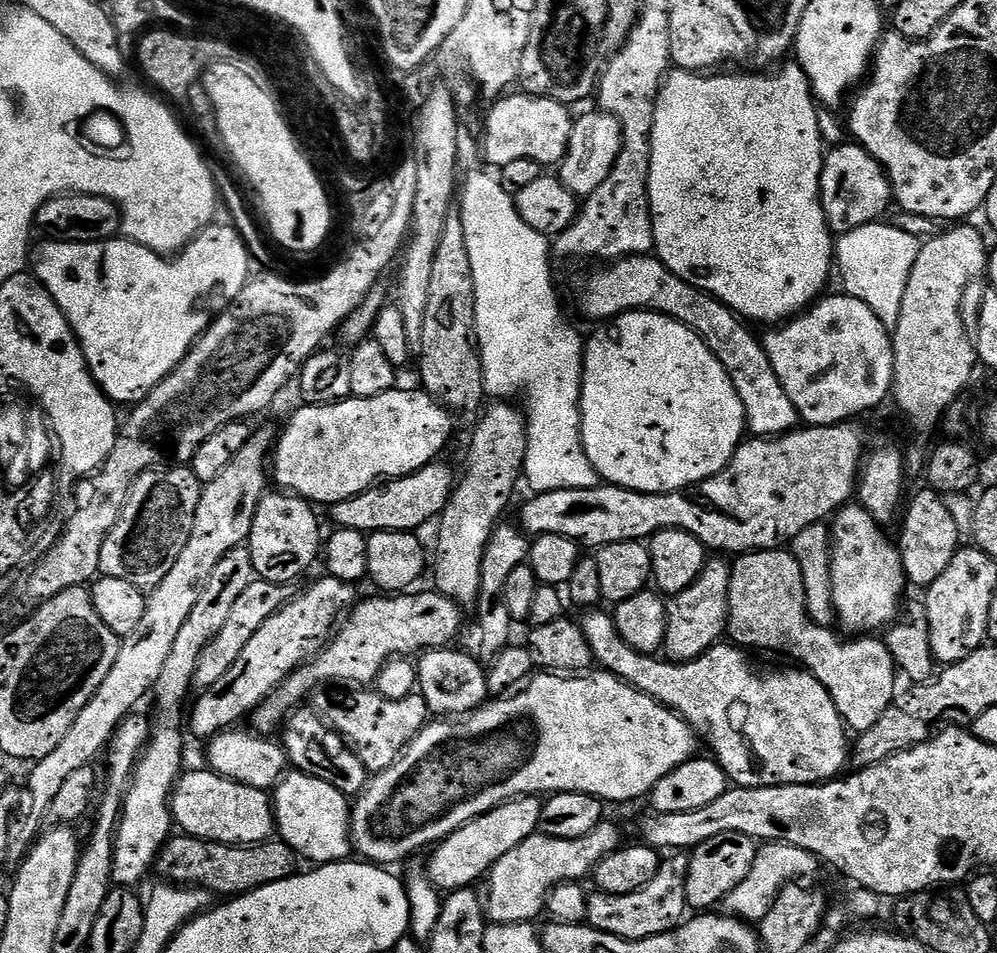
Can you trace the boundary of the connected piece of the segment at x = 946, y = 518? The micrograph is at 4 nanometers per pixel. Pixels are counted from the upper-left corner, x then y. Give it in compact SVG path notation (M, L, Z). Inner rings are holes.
M924 486L921 492L911 493L902 512L900 540L898 547L904 573L909 585L917 584L920 590L927 590L950 566L956 551L961 548L960 524L954 513L948 509L949 501L931 486Z

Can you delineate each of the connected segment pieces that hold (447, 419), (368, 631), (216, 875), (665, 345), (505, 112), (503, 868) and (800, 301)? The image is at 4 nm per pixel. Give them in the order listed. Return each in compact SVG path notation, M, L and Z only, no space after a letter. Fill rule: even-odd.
M393 390L386 394L378 394L371 396L365 400L359 398L349 398L347 400L340 400L337 404L309 404L307 406L300 406L300 409L293 414L288 420L288 425L284 428L284 433L279 433L278 439L274 444L274 455L270 460L270 468L274 473L274 480L276 480L281 489L287 490L295 495L303 496L305 500L311 502L313 505L331 506L338 500L345 500L351 496L357 496L359 492L366 492L373 487L377 482L383 481L385 478L395 478L397 476L409 476L412 472L417 472L419 468L425 468L427 464L433 463L437 459L436 456L448 444L448 439L452 436L452 420L447 408L443 404L438 403L436 399L429 396L423 390L417 392L400 392L401 390Z
M413 591L411 594L376 594L373 600L361 599L335 629L328 647L308 663L285 678L283 684L256 709L255 731L272 734L285 723L286 717L309 699L321 686L368 686L376 681L388 660L412 658L434 648L446 648L460 632L464 616L461 605L441 592Z
M176 834L160 851L154 872L164 882L207 889L212 894L217 892L220 898L235 898L297 875L296 863L298 857L295 850L279 838L264 844L219 844L213 840L199 840L197 836Z
M647 310L623 312L611 322L597 328L600 329L589 340L587 337L583 345L580 374L580 443L586 450L586 458L589 464L594 466L597 477L601 481L616 484L619 488L629 488L635 492L673 492L688 488L691 484L697 484L721 472L745 439L746 425L742 398L738 398L738 390L734 390L730 374L726 374L722 362L718 362L710 346L706 346L706 342L702 342L702 338L694 330L660 312Z
M505 94L495 101L484 124L484 156L496 170L510 166L518 158L530 158L541 166L559 165L570 142L574 119L569 105L559 104L548 96Z
M611 819L601 820L590 834L582 834L582 838L550 838L543 834L537 834L518 842L510 854L502 854L498 862L492 865L487 877L488 896L486 892L486 916L493 924L527 924L535 921L539 912L545 911L548 895L560 884L569 882L584 882L595 873L597 866L610 854L614 854L621 846L620 828L611 824Z
M784 62L771 70L732 71L736 72L705 74L672 70L664 77L664 84L660 88L654 110L648 175L648 205L652 211L654 226L654 255L671 272L678 274L678 278L690 282L690 286L702 289L715 300L721 300L745 321L757 320L760 324L768 324L764 326L776 326L789 318L799 316L809 306L817 303L825 291L823 288L828 284L828 275L831 272L833 275L834 272L834 233L828 227L820 201L820 175L826 145L820 137L816 113L818 104L812 94L812 85L809 84L808 75L799 64Z

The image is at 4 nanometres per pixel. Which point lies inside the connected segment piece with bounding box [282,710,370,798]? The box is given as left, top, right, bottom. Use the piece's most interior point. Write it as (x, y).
(312, 747)

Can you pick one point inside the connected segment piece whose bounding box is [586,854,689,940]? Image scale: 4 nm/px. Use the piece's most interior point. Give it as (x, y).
(658, 908)

